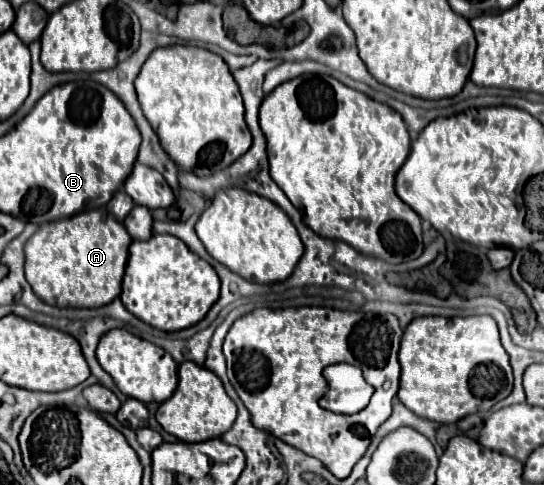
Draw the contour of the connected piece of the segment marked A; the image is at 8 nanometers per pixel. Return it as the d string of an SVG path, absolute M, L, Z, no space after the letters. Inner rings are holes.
M104 207L82 211L66 219L50 221L42 225L26 243L26 279L34 293L48 305L56 307L102 307L120 295L122 275L128 259L128 247L132 243L126 227L110 215Z

